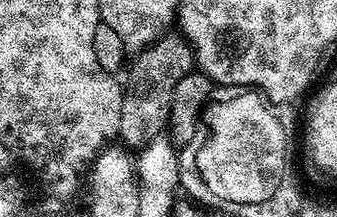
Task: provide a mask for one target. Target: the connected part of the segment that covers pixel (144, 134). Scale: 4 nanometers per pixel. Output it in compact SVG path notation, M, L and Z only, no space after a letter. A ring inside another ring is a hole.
M169 31L145 49L139 50L127 70L128 82L123 82L122 119L119 140L125 146L143 147L161 136L170 125L170 107L174 99L174 87L194 69L194 52L187 36ZM125 141L125 142L124 142Z

